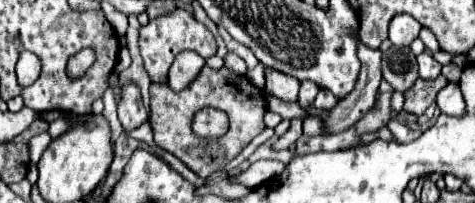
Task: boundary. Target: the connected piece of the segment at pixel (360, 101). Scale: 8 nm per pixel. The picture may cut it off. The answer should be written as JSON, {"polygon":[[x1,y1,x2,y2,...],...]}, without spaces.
{"polygon":[[364,43,358,45,358,59,362,63,358,83,354,85,354,91,346,95,342,103,338,103,328,119,324,121,324,129,328,135,346,131,352,127,376,101,378,85,382,81,382,51,368,49]]}

